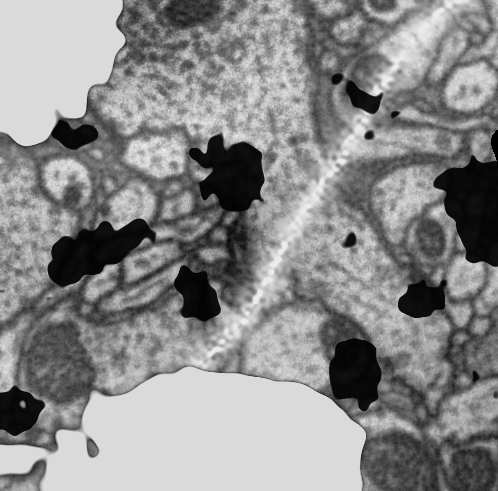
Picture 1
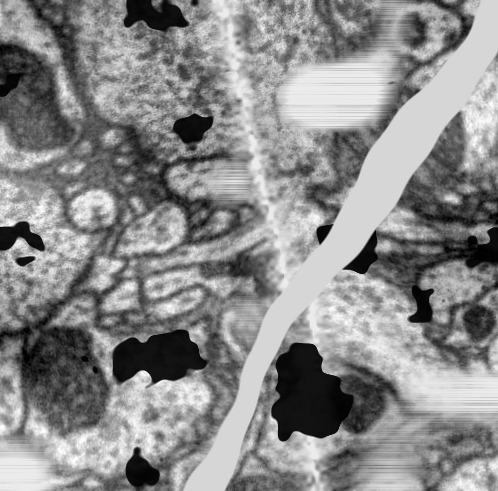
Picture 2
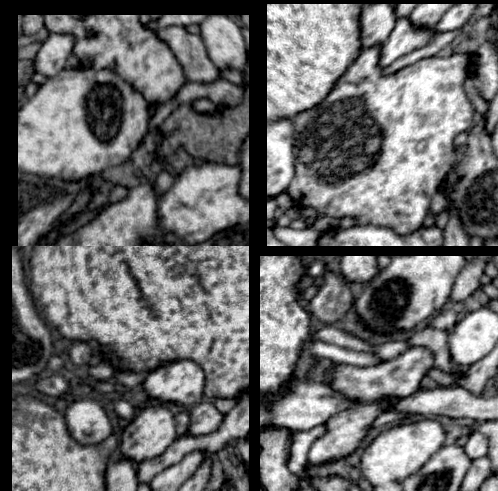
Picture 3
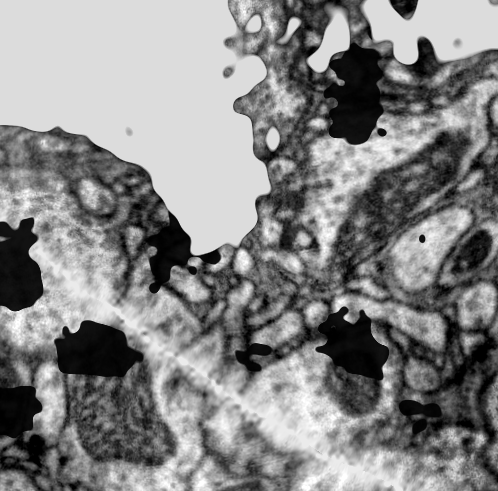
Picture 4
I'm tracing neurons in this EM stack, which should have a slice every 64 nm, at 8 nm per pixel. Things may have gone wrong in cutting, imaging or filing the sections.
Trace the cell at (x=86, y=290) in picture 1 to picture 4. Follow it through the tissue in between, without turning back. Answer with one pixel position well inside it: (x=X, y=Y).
(x=186, y=283)

